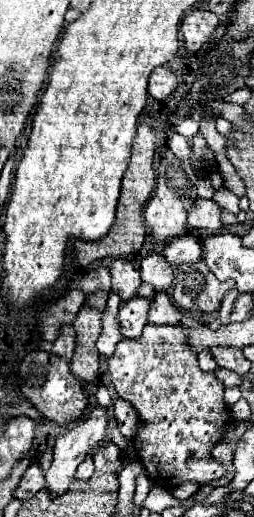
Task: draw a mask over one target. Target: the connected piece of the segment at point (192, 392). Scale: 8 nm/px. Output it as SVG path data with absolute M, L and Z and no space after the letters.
M146 324L140 338L122 340L116 346L116 352L108 360L110 382L120 398L128 400L136 412L140 424L144 424L148 434L137 434L133 446L148 472L148 478L158 486L172 488L182 482L200 482L206 484L224 474L224 468L210 456L210 450L216 442L220 442L226 426L226 418L230 418L230 410L226 414L226 404L222 400L224 384L216 378L214 372L202 372L198 366L198 352L188 342L190 328L186 326L154 326Z

